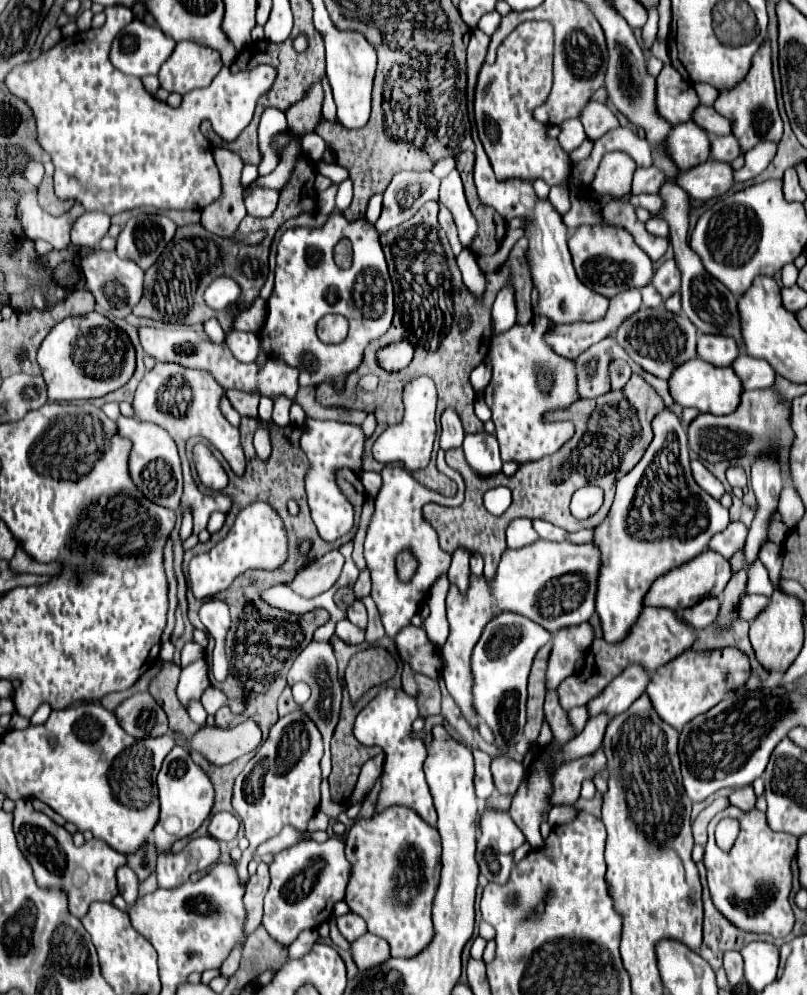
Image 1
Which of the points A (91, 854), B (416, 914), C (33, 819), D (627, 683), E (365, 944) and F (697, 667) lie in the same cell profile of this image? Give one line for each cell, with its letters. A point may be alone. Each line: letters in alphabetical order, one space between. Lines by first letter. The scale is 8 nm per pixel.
A C
B
D
E
F

